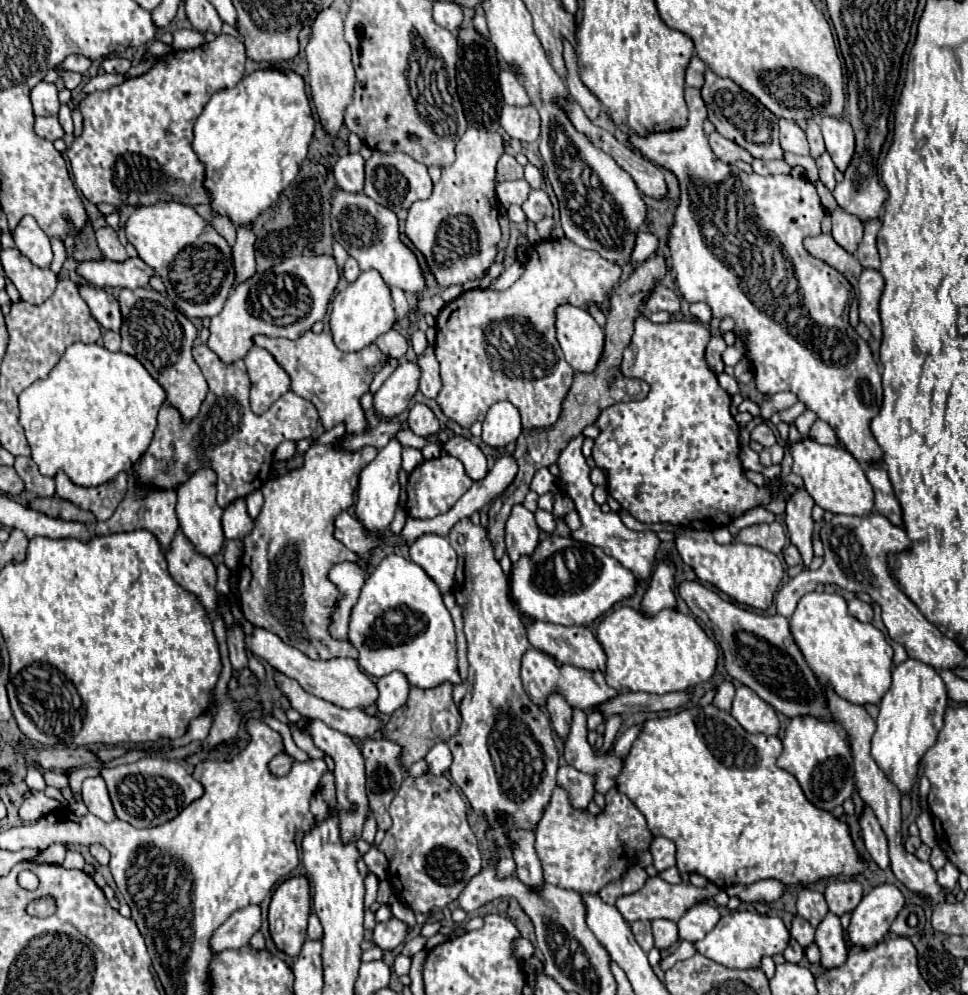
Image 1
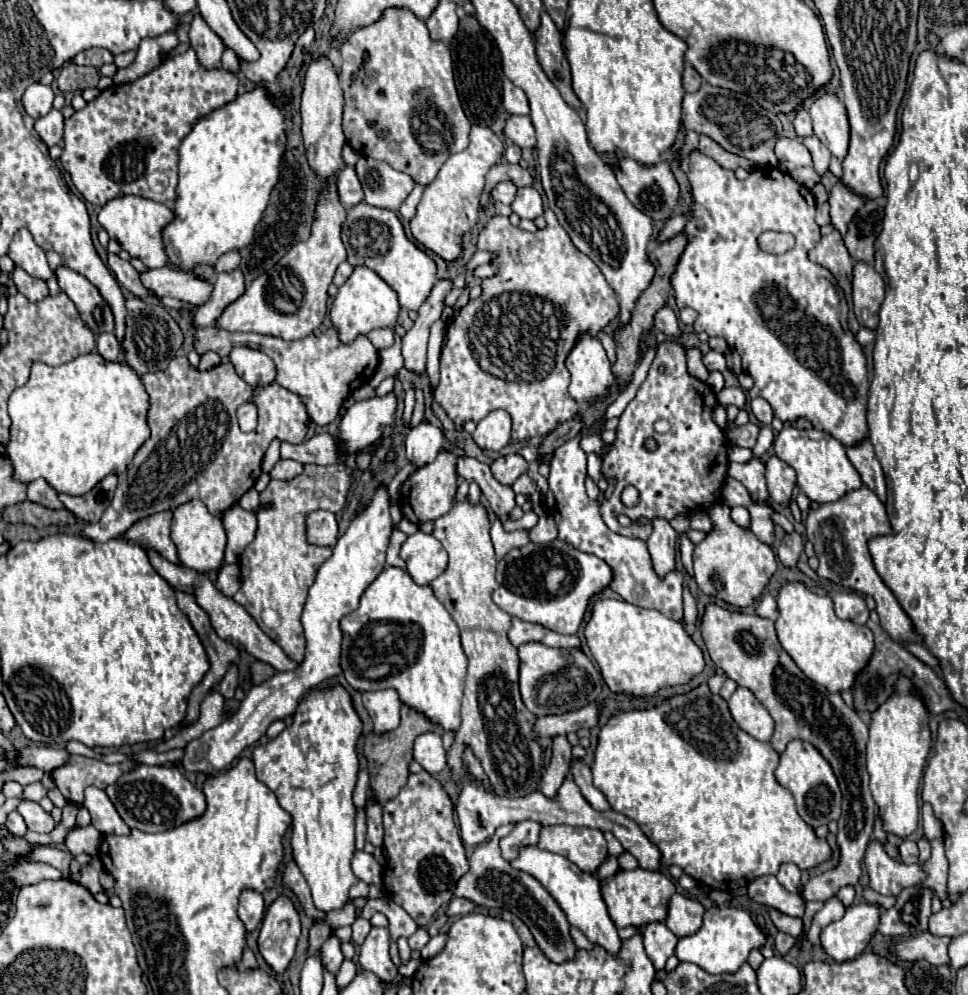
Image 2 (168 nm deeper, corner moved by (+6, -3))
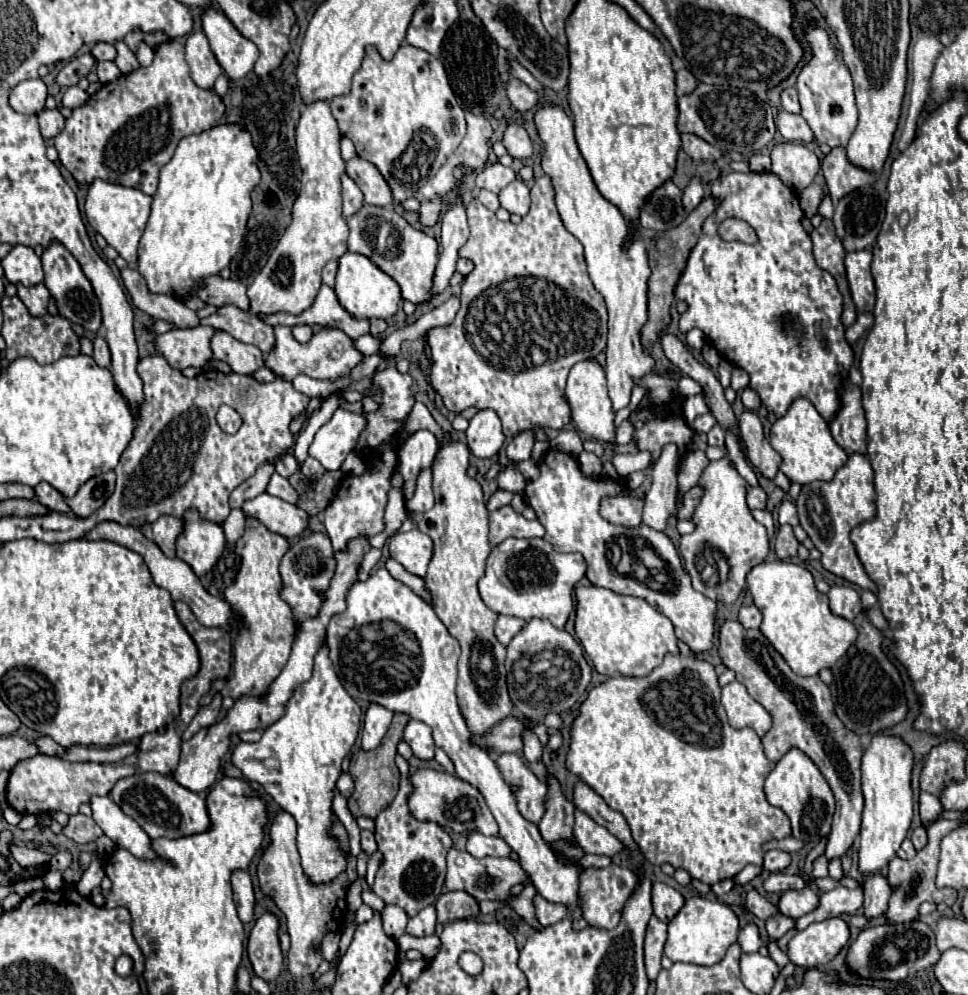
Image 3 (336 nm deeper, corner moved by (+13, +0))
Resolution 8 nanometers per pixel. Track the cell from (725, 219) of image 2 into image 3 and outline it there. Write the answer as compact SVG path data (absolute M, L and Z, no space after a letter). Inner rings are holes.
M725 170L711 182L711 196L717 200L717 208L707 216L699 242L691 250L687 266L675 286L675 298L689 306L687 312L681 314L679 330L689 332L699 328L725 360L743 368L749 374L749 388L759 394L763 406L775 414L775 418L781 418L791 402L807 398L827 422L833 422L841 408L839 394L849 380L853 350L845 340L846 329L841 322L843 297L831 274L821 270L813 260L813 244L803 228L805 216L797 194L773 172L743 174ZM727 218L745 220L753 230L761 230L761 242L749 246L723 240L717 230Z

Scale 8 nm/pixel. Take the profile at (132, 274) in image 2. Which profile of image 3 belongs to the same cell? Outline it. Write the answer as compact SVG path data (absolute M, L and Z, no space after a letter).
M123 268L119 272L121 272L123 286L131 294L131 300L139 310L147 312L153 318L169 320L179 328L193 328L199 324L197 314L177 298L165 294L151 294L151 290L147 290L147 282L143 282L143 276L137 270Z

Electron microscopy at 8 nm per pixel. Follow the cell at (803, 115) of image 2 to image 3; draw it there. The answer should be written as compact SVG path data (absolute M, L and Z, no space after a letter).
M787 88L783 94L781 94L781 106L783 110L791 112L791 114L799 114L801 108L799 108L799 100L797 100L797 90L795 88Z

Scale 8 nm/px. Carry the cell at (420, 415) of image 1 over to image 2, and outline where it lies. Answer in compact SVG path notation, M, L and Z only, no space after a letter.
M420 423L418 427L410 429L406 439L406 459L414 467L422 467L426 463L432 463L446 443L446 437L440 427L432 423Z

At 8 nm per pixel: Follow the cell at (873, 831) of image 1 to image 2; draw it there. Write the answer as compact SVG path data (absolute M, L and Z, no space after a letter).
M872 841L866 849L866 869L870 877L870 887L880 895L898 895L904 887L918 885L926 875L920 865L896 863L882 849L878 841Z

